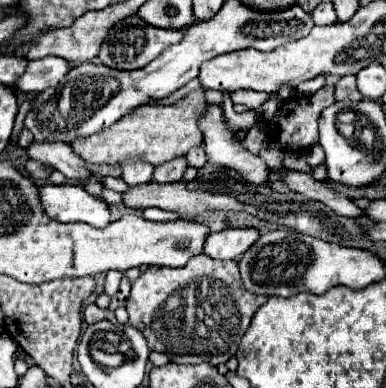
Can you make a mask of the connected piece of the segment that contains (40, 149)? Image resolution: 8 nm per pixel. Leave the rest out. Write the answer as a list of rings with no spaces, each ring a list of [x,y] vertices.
[[[32,142],[26,150],[30,160],[52,164],[56,170],[60,170],[68,180],[80,182],[86,192],[90,192],[96,198],[102,198],[102,184],[92,176],[92,172],[86,168],[86,162],[82,158],[76,158],[74,150],[64,142]]]

